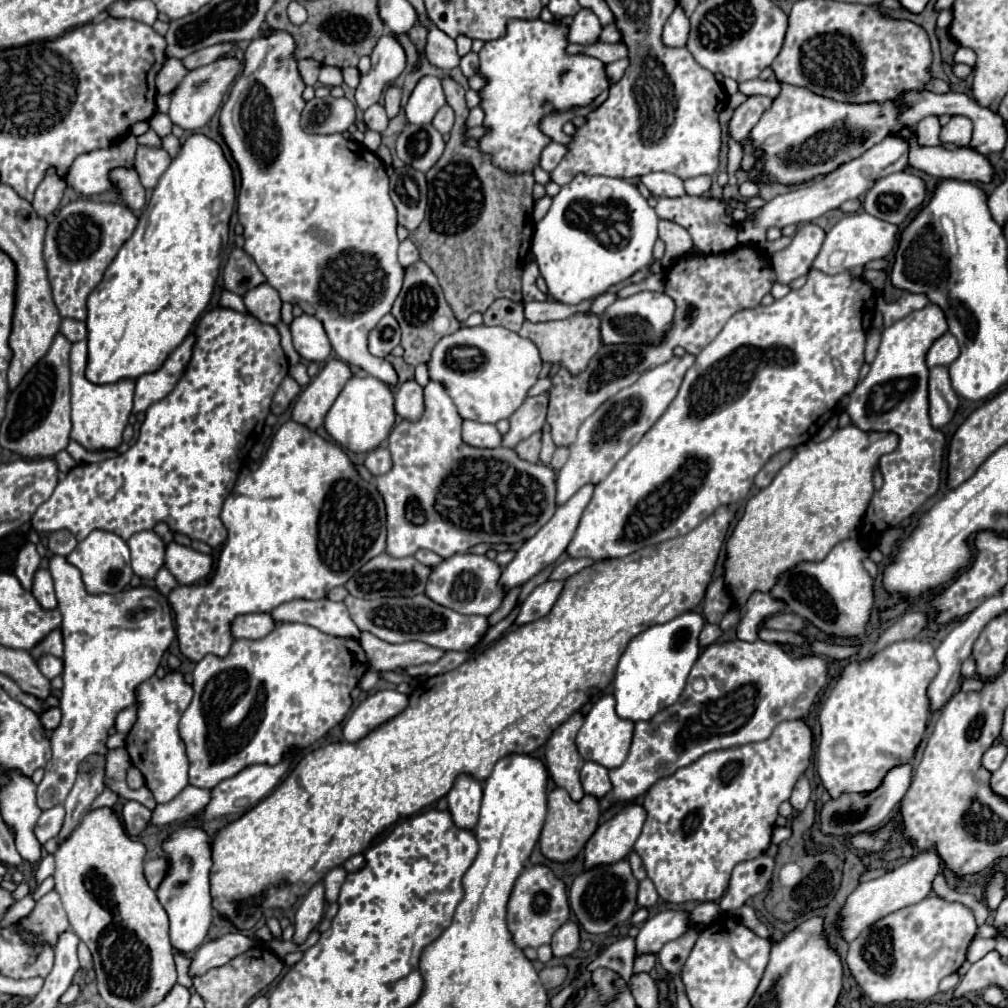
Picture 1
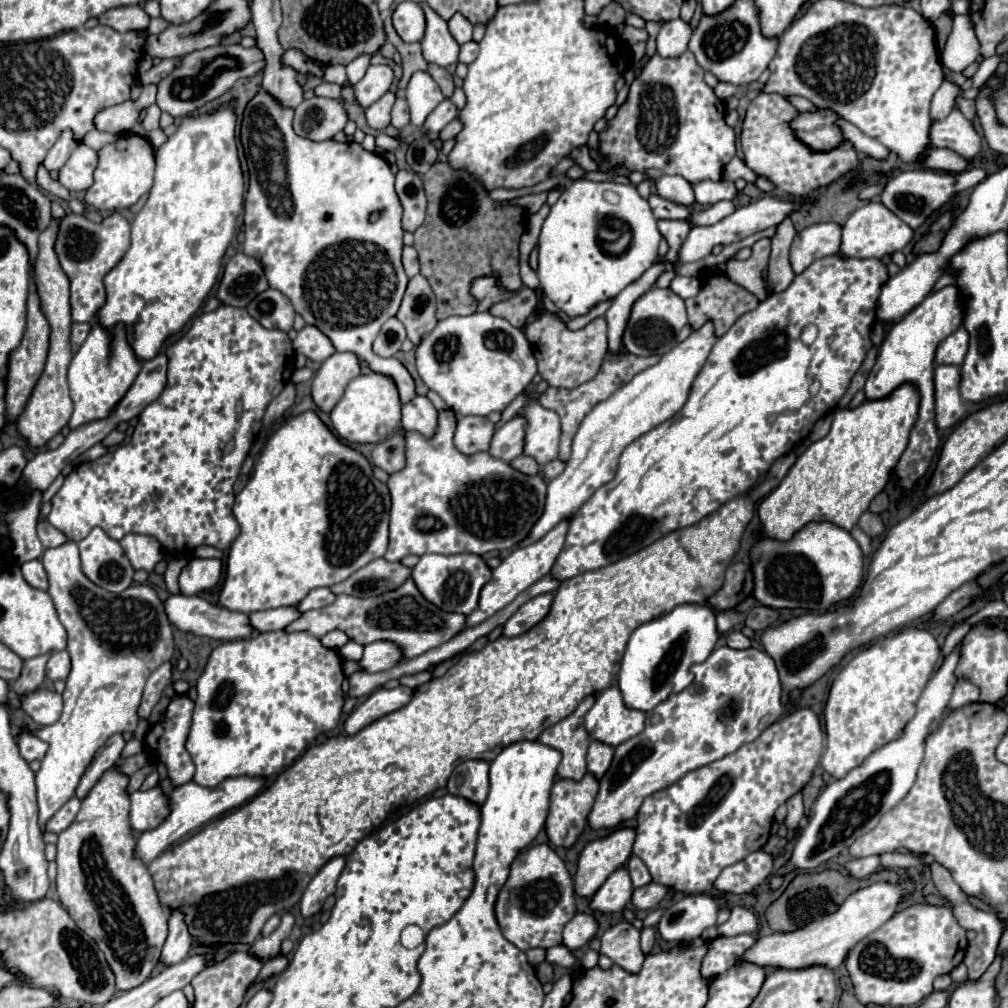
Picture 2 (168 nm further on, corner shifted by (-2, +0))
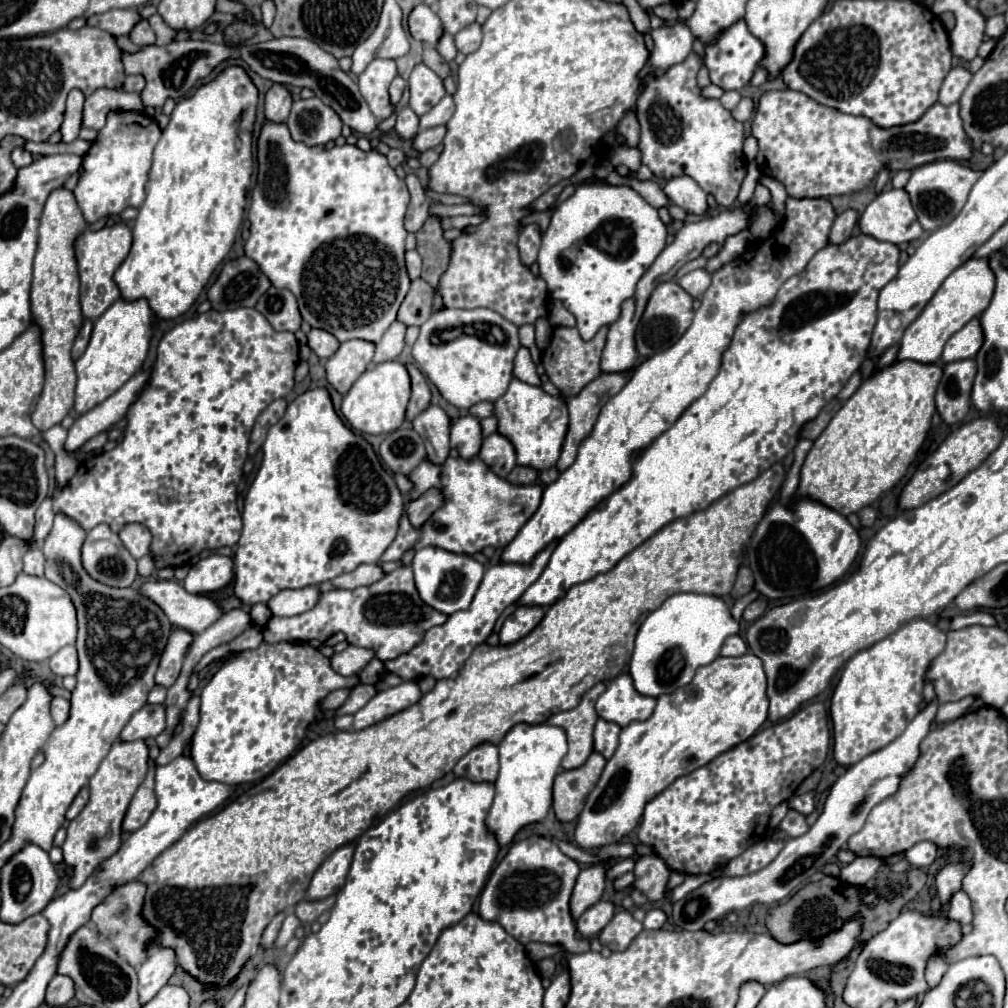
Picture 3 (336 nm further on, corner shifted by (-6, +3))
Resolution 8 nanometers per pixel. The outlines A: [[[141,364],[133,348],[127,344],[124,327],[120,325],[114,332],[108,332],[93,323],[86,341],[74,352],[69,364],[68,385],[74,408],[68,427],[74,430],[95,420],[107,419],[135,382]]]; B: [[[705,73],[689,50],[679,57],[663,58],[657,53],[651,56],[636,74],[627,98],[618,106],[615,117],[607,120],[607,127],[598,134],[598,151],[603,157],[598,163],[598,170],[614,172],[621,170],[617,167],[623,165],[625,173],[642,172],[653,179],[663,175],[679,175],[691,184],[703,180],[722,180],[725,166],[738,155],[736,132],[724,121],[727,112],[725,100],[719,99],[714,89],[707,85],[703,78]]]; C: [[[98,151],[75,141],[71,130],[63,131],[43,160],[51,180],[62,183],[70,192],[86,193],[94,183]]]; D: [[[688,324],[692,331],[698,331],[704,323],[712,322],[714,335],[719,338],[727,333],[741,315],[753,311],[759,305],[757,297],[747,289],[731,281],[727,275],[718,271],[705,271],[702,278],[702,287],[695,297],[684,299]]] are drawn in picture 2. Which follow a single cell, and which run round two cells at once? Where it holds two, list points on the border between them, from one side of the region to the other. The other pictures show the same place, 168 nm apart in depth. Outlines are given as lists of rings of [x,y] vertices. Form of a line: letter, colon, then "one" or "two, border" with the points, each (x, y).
A: one
B: one
C: two, border (79, 142), (58, 170), (58, 180)
D: one

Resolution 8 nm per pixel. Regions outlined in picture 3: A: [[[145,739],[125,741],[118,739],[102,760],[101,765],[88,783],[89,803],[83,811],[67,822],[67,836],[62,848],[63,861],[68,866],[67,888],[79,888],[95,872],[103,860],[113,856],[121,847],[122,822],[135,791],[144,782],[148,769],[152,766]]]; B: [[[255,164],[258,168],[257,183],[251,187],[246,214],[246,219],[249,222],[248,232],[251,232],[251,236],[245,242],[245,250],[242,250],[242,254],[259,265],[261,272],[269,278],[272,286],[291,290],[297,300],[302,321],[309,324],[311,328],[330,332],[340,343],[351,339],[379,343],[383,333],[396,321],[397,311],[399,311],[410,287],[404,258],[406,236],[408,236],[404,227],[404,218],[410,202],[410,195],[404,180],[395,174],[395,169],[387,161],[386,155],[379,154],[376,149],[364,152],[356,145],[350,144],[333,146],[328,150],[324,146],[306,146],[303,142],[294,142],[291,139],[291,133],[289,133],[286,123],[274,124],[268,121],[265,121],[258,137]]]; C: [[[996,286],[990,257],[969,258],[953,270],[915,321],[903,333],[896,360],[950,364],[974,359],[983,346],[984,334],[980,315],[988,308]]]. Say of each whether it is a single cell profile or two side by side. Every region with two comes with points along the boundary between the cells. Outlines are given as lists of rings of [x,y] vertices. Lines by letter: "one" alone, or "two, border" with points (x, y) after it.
A: one
B: one
C: two, border (979, 317), (972, 317), (944, 344), (940, 353), (939, 359), (941, 361)

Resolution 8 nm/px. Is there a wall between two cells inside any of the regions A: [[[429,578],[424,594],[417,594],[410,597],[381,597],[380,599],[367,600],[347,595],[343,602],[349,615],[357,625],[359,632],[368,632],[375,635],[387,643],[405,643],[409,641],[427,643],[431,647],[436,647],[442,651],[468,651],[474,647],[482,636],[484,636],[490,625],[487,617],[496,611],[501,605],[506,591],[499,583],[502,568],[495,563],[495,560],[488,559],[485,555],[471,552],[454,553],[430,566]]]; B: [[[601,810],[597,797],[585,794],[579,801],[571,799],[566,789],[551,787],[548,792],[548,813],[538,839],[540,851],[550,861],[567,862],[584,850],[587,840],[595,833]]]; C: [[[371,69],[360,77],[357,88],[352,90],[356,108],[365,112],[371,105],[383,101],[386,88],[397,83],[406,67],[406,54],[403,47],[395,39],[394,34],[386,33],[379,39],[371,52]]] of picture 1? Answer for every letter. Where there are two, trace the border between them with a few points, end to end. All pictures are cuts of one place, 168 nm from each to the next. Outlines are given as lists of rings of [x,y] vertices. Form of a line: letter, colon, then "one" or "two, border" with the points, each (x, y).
A: two, border (424, 594), (438, 604), (452, 608), (462, 614), (481, 614), (486, 618)
B: one
C: one

